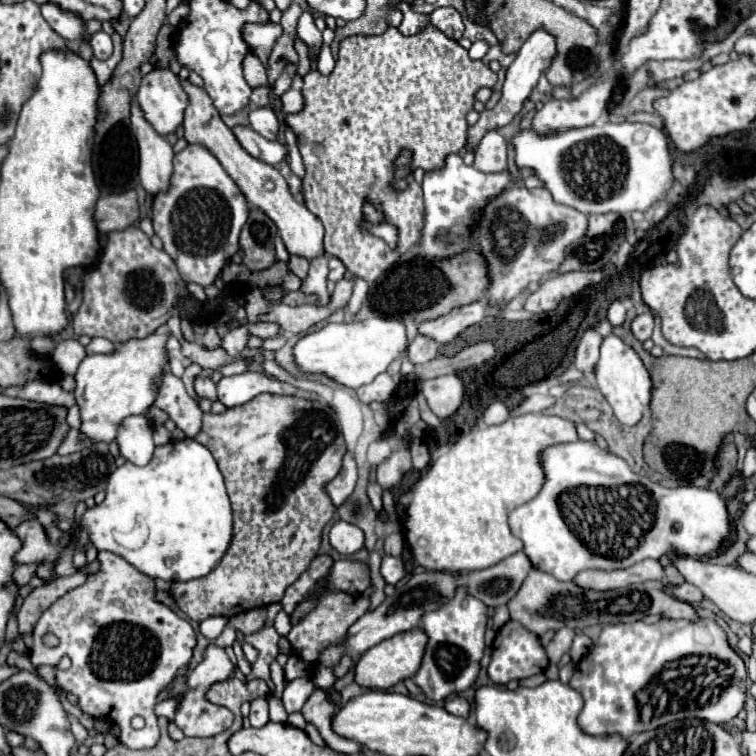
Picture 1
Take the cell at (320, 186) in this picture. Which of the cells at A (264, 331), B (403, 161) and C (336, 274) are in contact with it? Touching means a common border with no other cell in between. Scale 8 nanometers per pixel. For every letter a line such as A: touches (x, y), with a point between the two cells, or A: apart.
A: touches (269, 321)
B: touches (409, 174)
C: touches (343, 265)

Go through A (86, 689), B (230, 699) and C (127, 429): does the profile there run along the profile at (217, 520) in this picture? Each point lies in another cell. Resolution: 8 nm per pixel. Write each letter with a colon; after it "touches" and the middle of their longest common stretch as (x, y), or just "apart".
A: touches (128, 562)
B: apart
C: touches (142, 465)

